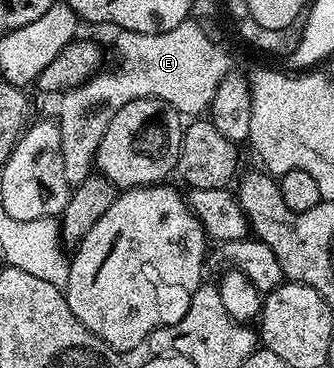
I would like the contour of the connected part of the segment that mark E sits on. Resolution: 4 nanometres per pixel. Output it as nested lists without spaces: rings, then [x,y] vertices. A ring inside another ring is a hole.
[[[190,19],[179,23],[179,27],[171,27],[171,31],[162,33],[136,33],[121,31],[117,37],[117,62],[113,69],[98,71],[81,85],[68,89],[60,94],[61,102],[57,105],[55,120],[61,136],[63,151],[63,175],[67,175],[67,183],[72,187],[83,183],[83,179],[91,176],[94,170],[95,150],[103,139],[111,119],[122,107],[127,107],[135,99],[154,97],[182,115],[201,115],[206,112],[222,79],[231,72],[229,57],[200,29],[196,20]]]

